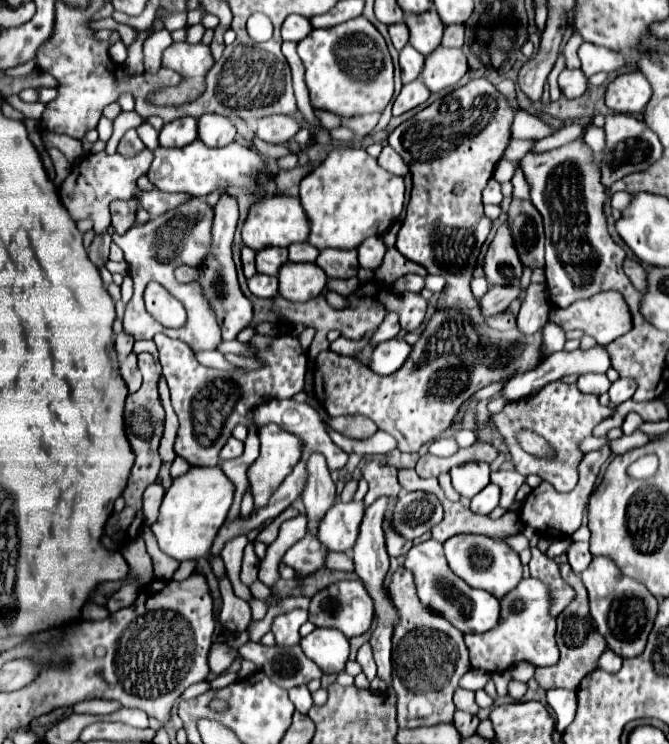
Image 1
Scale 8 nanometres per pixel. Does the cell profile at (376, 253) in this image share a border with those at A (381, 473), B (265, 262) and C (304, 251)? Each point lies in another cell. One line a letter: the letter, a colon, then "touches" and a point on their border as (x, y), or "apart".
A: apart
B: apart
C: apart

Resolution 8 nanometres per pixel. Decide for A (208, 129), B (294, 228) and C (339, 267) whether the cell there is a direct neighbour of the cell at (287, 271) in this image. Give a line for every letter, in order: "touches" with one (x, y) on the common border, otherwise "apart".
A: apart
B: apart
C: touches (322, 269)

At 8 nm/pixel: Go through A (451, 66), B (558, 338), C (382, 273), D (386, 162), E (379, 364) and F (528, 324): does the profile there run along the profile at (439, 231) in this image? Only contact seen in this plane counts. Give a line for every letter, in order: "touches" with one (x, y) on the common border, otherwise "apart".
A: touches (452, 88)
B: touches (540, 345)
C: touches (412, 260)
D: touches (400, 156)
E: touches (395, 371)
F: touches (522, 332)

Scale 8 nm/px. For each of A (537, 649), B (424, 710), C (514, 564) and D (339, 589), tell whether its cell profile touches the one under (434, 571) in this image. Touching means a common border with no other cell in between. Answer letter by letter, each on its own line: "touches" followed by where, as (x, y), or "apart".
A: touches (493, 627)
B: touches (430, 606)
C: touches (463, 579)
D: apart

